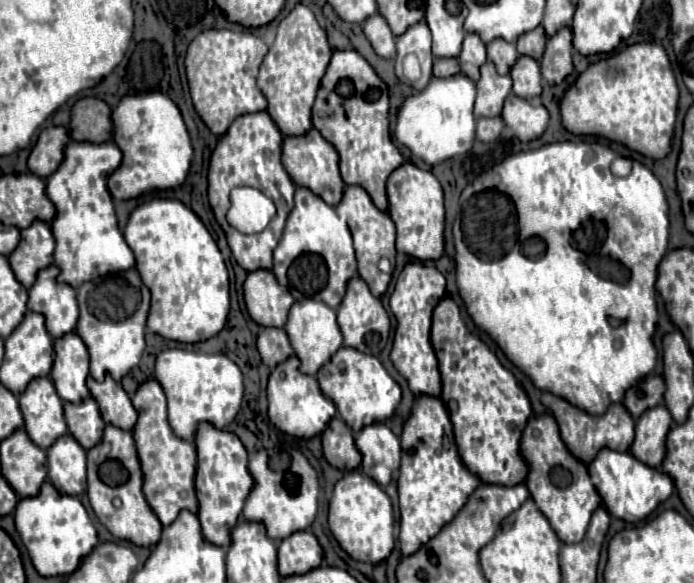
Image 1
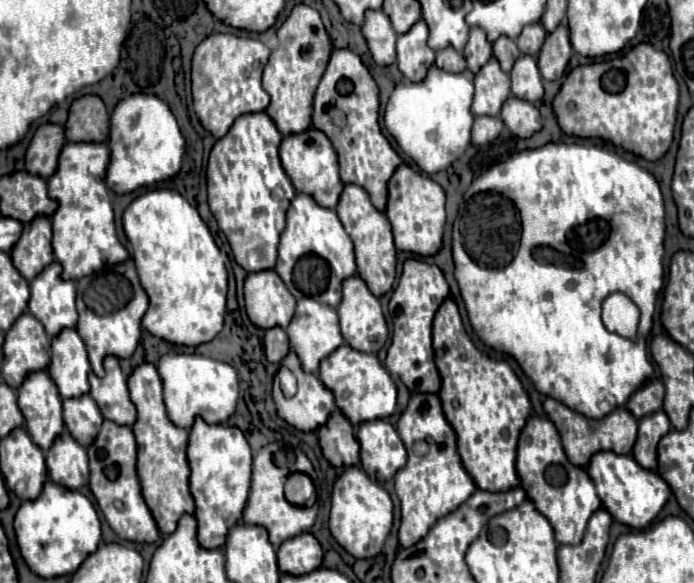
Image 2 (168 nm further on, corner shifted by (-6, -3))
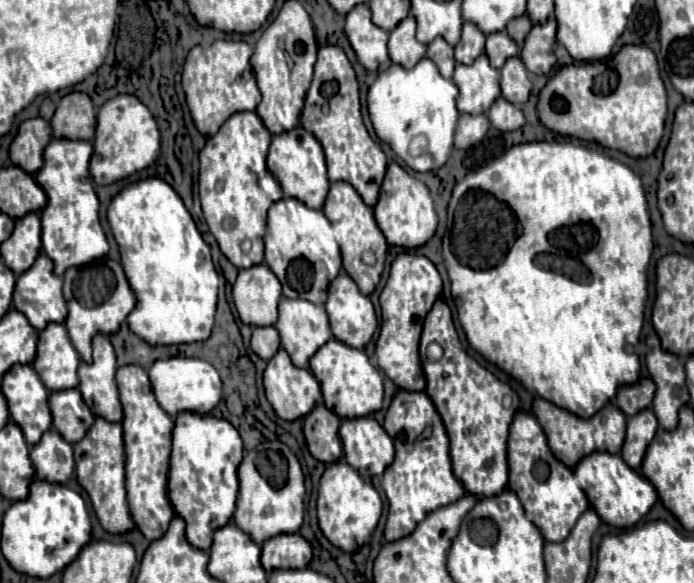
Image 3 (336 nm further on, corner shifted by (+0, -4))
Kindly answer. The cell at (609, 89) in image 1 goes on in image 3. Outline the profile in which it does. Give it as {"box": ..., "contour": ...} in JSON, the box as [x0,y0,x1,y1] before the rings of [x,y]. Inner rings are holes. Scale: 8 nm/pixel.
{"box":[536,45,666,157],"contour":[[[624,45],[614,57],[604,61],[560,67],[558,73],[542,87],[536,109],[542,125],[554,133],[596,141],[630,157],[648,157],[660,143],[666,119],[666,89],[660,79],[656,55],[652,49],[642,45]]]}

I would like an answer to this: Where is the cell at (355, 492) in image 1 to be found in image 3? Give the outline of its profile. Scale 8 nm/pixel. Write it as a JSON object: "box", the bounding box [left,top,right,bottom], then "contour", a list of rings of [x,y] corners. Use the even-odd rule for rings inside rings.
{"box":[316,459,382,553],"contour":[[[338,459],[326,467],[320,479],[318,487],[318,501],[316,501],[316,513],[318,513],[318,525],[326,539],[340,547],[342,551],[354,553],[360,549],[370,535],[374,533],[378,519],[382,515],[382,501],[376,489],[360,477],[360,473],[346,465],[346,461]]]}

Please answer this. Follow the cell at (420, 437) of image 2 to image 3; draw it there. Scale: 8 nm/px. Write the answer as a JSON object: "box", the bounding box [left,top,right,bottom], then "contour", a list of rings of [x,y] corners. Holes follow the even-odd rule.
{"box":[382,389,466,541],"contour":[[[404,389],[396,391],[384,417],[384,429],[390,435],[396,451],[394,461],[382,475],[382,489],[388,499],[384,539],[396,541],[398,537],[406,537],[406,533],[412,533],[418,521],[426,517],[426,513],[462,499],[466,491],[452,473],[450,443],[442,419],[438,417],[438,411],[434,409],[426,393]]]}

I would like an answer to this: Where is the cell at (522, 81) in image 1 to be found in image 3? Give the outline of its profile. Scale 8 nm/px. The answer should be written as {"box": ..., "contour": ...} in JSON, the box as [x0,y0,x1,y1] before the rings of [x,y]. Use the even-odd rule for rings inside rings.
{"box":[500,57,530,105],"contour":[[[510,57],[502,71],[502,81],[500,81],[500,87],[502,87],[502,97],[506,97],[510,103],[514,105],[520,105],[520,103],[526,103],[528,101],[528,95],[530,95],[530,79],[528,79],[528,73],[520,61],[520,57]]]}

